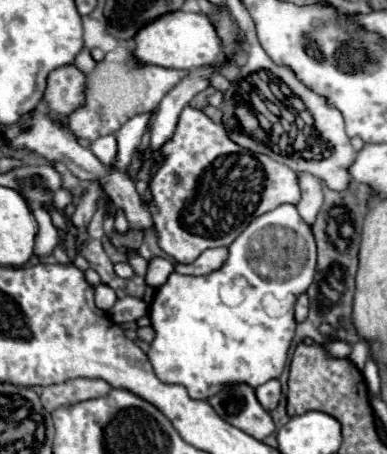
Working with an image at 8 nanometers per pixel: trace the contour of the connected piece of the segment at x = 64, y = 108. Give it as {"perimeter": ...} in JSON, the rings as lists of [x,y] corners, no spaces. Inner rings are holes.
{"perimeter":[[[74,65],[52,71],[44,101],[52,107],[52,119],[66,121],[68,115],[84,101],[84,73]]]}

